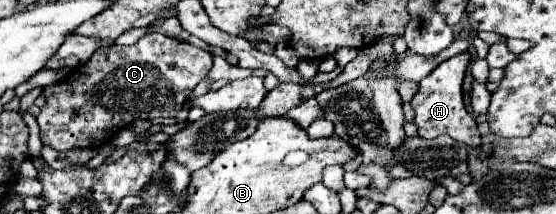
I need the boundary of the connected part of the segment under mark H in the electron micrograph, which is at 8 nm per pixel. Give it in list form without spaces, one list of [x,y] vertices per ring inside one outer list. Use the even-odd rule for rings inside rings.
[[[458,54],[446,62],[442,62],[434,72],[430,72],[422,82],[418,92],[412,98],[412,106],[416,110],[414,124],[418,128],[418,136],[422,138],[436,138],[448,134],[450,138],[468,144],[472,148],[480,146],[480,132],[476,128],[476,120],[472,114],[466,112],[462,102],[462,80],[464,72],[470,64],[470,54]]]

